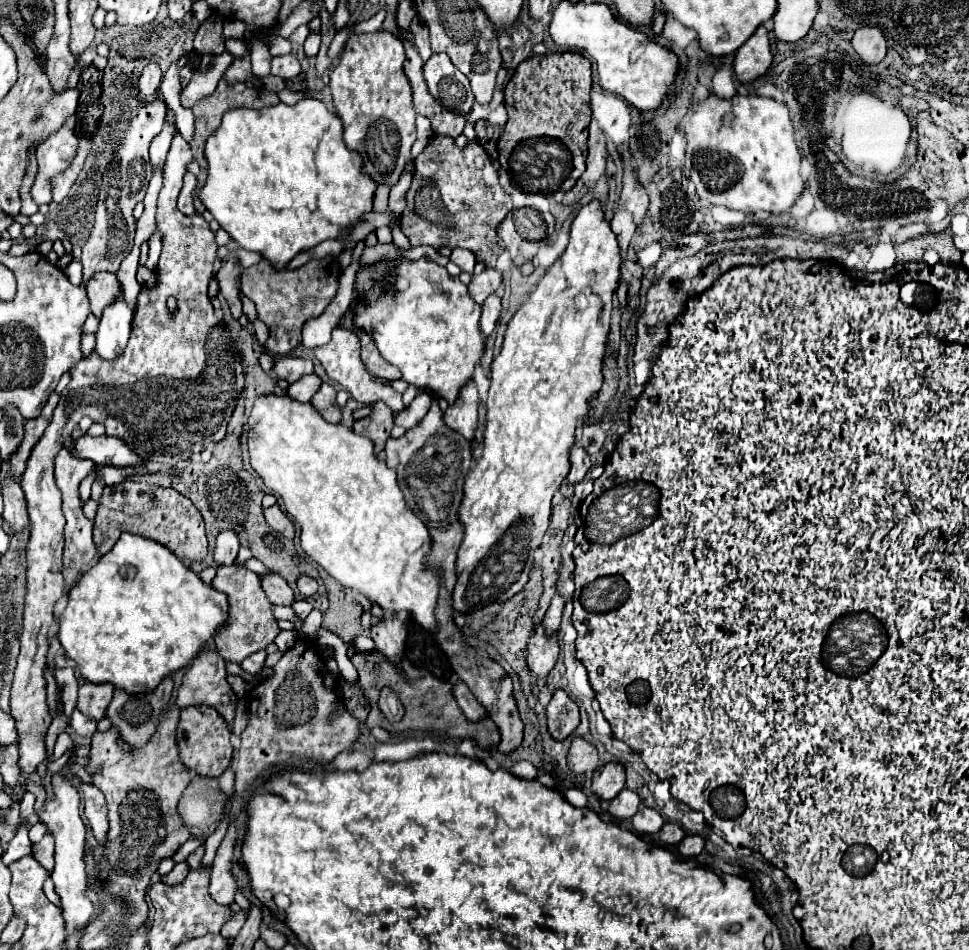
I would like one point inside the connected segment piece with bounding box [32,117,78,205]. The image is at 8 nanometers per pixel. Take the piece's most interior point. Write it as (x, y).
(55, 154)

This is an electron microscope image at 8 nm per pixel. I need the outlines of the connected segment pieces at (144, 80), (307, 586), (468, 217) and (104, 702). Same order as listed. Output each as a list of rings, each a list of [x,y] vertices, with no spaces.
[[[148,63],[138,79],[138,99],[142,103],[152,103],[160,99],[160,83],[162,83],[162,69],[158,63]]]
[[[302,575],[302,577],[298,579],[296,587],[298,587],[298,591],[300,591],[302,595],[306,595],[306,597],[310,597],[310,595],[314,595],[314,593],[318,591],[318,583],[316,583],[312,577],[306,577],[306,575]]]
[[[434,135],[416,159],[400,229],[412,247],[430,245],[436,251],[440,247],[462,247],[472,251],[486,267],[496,267],[496,259],[504,251],[498,243],[496,227],[510,211],[510,195],[500,187],[488,153],[476,141],[470,141],[466,149],[458,149],[454,139]]]
[[[84,683],[78,693],[78,709],[84,715],[90,715],[96,721],[100,721],[106,715],[106,707],[112,699],[112,693],[114,687],[110,683],[100,683],[100,685]]]

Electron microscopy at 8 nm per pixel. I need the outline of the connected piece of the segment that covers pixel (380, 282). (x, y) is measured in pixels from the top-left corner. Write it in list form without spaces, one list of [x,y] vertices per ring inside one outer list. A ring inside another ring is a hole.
[[[400,257],[392,263],[382,259],[372,265],[362,265],[356,273],[354,289],[354,301],[350,305],[354,311],[354,327],[374,339],[382,357],[402,371],[404,381],[420,391],[438,393],[452,405],[460,395],[460,387],[472,379],[474,365],[484,353],[484,341],[478,327],[480,305],[472,301],[466,285],[458,277],[450,277],[446,267],[440,267],[426,257],[416,261]]]

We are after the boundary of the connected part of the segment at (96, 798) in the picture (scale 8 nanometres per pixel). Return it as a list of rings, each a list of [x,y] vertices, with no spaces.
[[[82,785],[84,793],[84,815],[92,827],[92,833],[100,845],[106,845],[108,833],[108,817],[106,817],[106,801],[104,793],[94,785]]]

